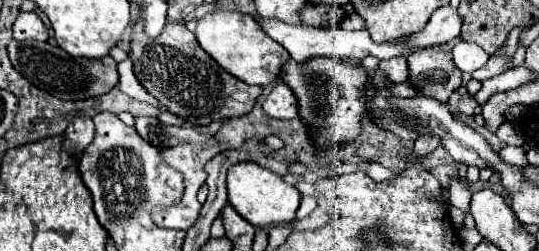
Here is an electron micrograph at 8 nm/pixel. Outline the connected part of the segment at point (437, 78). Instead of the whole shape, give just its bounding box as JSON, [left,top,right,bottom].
[406,44,462,102]

